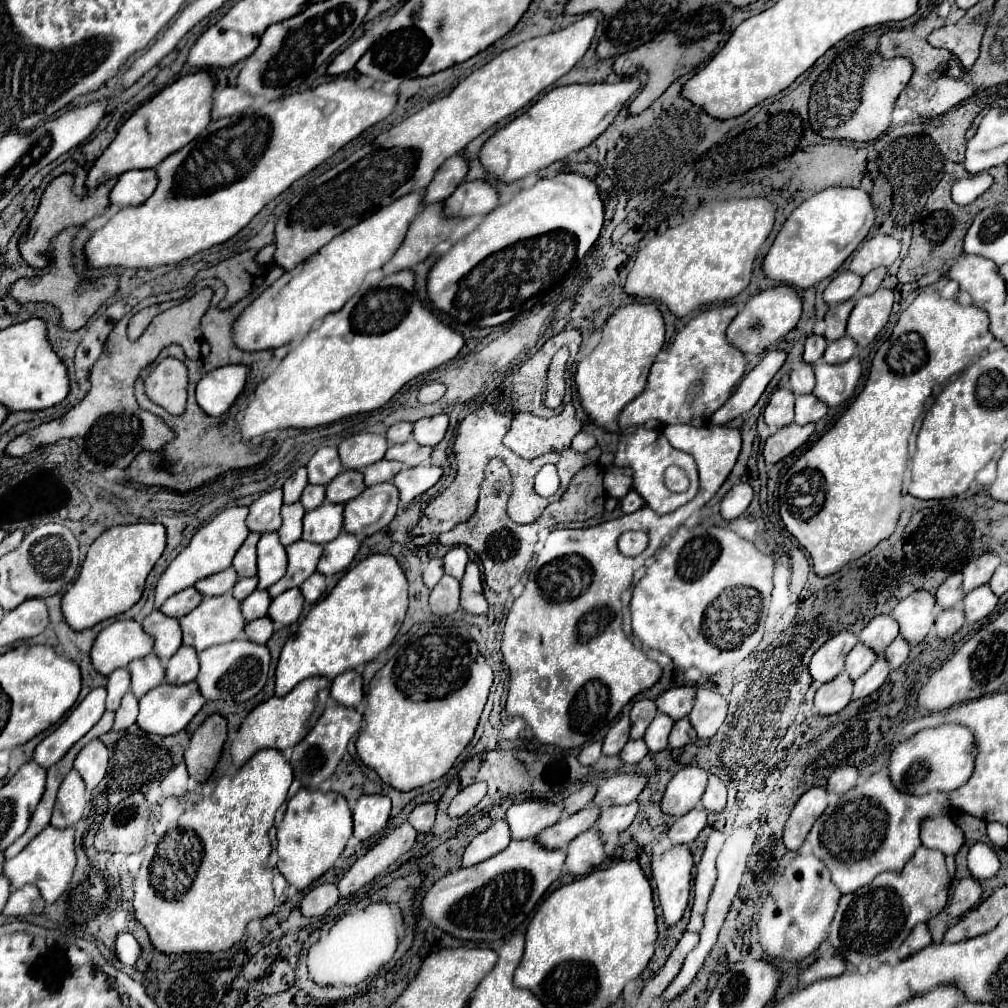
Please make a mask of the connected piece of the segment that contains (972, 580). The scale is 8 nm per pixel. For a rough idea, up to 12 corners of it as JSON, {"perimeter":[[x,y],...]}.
{"perimeter":[[988,551],[964,567],[964,593],[986,585],[1002,559]]}

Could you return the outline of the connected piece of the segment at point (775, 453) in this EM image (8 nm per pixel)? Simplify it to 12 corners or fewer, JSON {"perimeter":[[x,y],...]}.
{"perimeter":[[790,423],[768,437],[762,451],[768,463],[800,447],[814,423]]}

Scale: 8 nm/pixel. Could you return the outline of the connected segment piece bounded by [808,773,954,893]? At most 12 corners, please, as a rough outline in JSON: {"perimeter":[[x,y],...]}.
{"perimeter":[[888,775],[844,793],[808,841],[840,893],[902,871],[950,795]]}

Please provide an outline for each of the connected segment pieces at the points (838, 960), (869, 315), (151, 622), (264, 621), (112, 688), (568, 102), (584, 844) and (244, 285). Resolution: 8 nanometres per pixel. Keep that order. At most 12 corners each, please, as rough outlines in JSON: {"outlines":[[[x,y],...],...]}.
{"outlines":[[[840,955],[814,961],[804,973],[802,983],[838,977],[846,971]],[[878,289],[860,297],[846,335],[860,347],[888,323],[894,295]],[[152,611],[142,627],[166,663],[182,645],[180,623]],[[270,617],[246,623],[246,639],[266,643],[274,633]],[[126,667],[108,675],[106,709],[118,709],[130,689]],[[640,83],[544,93],[480,149],[512,183],[590,145]],[[596,827],[580,833],[566,849],[572,875],[586,875],[604,859]],[[256,251],[238,253],[216,267],[208,277],[222,279],[228,309],[250,293],[252,275],[242,265],[254,265]]]}

